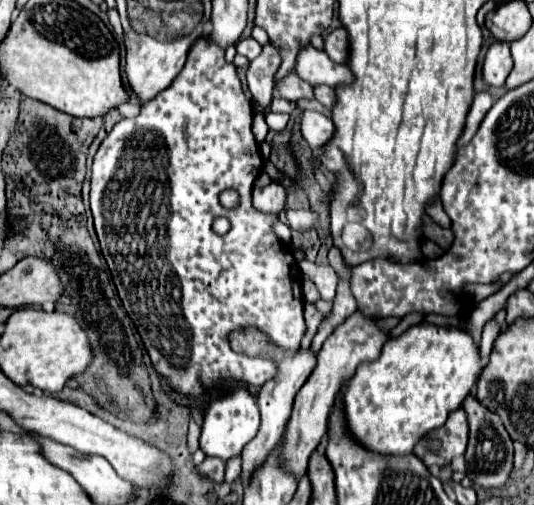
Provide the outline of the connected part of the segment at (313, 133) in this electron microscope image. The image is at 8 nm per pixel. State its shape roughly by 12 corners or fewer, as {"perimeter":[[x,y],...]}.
{"perimeter":[[302,111],[302,137],[318,151],[334,123],[318,111]]}

